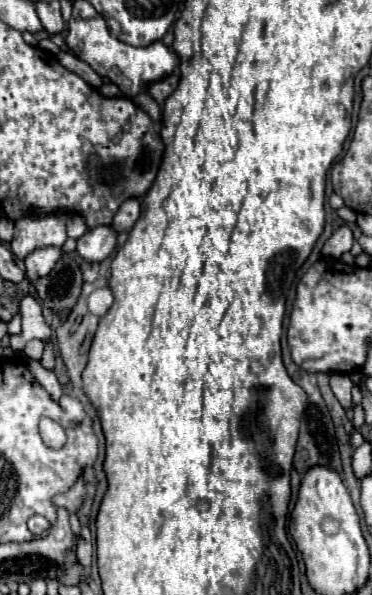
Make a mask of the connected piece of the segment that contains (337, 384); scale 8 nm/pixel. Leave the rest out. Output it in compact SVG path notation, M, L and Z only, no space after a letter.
M331 374L331 390L345 410L353 406L351 404L351 384L349 386L343 384L343 374Z

